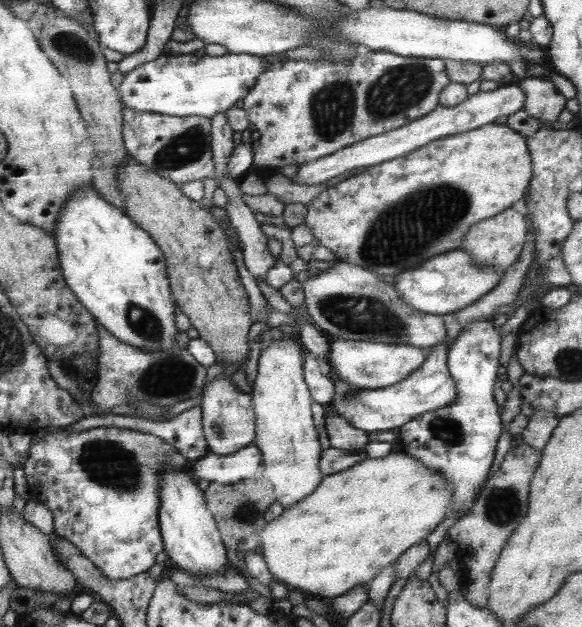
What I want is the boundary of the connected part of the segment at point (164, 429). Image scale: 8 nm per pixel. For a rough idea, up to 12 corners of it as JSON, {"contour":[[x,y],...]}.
{"contour":[[202,408],[164,421],[105,413],[83,417],[62,432],[117,427],[152,434],[187,460],[209,452]]}

